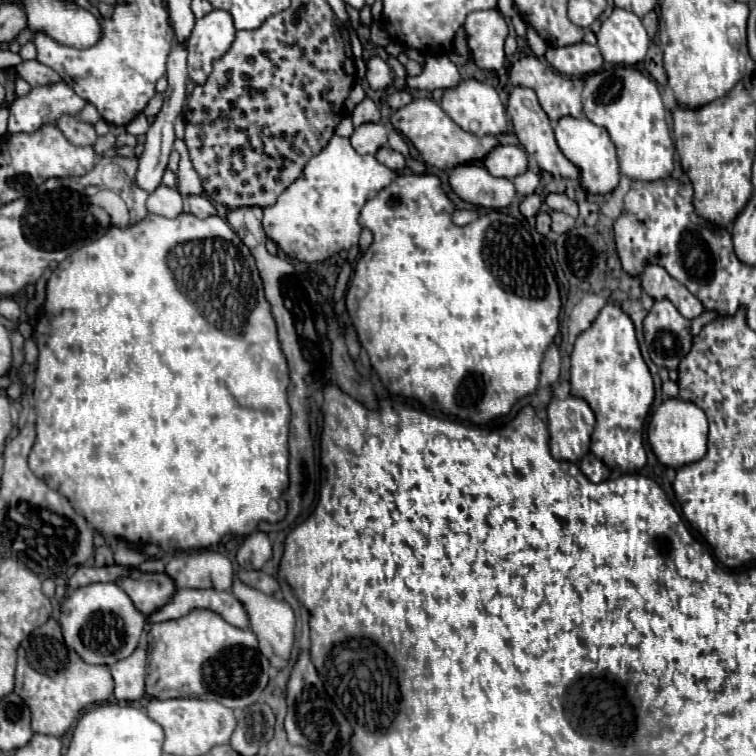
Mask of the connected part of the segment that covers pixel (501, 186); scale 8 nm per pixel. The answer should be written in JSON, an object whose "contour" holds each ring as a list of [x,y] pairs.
{"contour":[[[469,163],[457,165],[451,171],[449,187],[459,199],[485,209],[505,209],[515,197],[511,179],[493,177],[485,167]]]}

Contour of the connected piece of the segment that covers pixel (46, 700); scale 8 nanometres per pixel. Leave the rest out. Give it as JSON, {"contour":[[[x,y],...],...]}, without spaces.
{"contour":[[[51,617],[45,625],[37,627],[19,647],[19,659],[17,659],[17,675],[15,675],[15,693],[27,703],[31,709],[31,729],[35,733],[61,737],[71,723],[79,717],[79,713],[95,703],[105,703],[113,693],[113,677],[107,669],[107,665],[89,665],[77,657],[77,653],[69,651],[63,643],[61,627]]]}

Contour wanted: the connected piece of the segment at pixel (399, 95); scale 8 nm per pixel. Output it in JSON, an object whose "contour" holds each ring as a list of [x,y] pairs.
{"contour":[[[395,91],[395,93],[389,95],[389,99],[387,99],[387,103],[389,103],[391,109],[401,109],[401,107],[405,107],[405,105],[411,103],[411,101],[413,101],[413,97],[411,97],[407,91]]]}

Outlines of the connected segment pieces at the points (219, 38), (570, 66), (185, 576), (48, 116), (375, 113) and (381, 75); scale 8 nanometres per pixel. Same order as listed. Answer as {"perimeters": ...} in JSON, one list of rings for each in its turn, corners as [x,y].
{"perimeters":[[[[213,9],[209,15],[197,19],[187,41],[187,63],[193,83],[205,83],[211,73],[211,61],[227,53],[235,33],[233,19],[227,11]]],[[[587,43],[567,45],[561,49],[549,47],[545,59],[551,63],[551,67],[555,67],[559,73],[569,77],[591,75],[599,71],[599,67],[603,65],[603,57],[597,45],[587,45]]],[[[211,551],[177,553],[165,567],[179,589],[217,589],[229,591],[233,583],[233,565],[227,557]]],[[[63,81],[43,87],[33,87],[29,95],[19,97],[11,105],[9,133],[33,131],[43,123],[55,123],[63,113],[76,115],[86,105],[77,93]]],[[[365,97],[353,111],[353,125],[355,127],[359,127],[363,123],[379,123],[379,121],[381,121],[381,111],[369,97]]],[[[371,57],[367,63],[367,81],[371,89],[385,89],[393,83],[393,71],[381,57]]]]}

